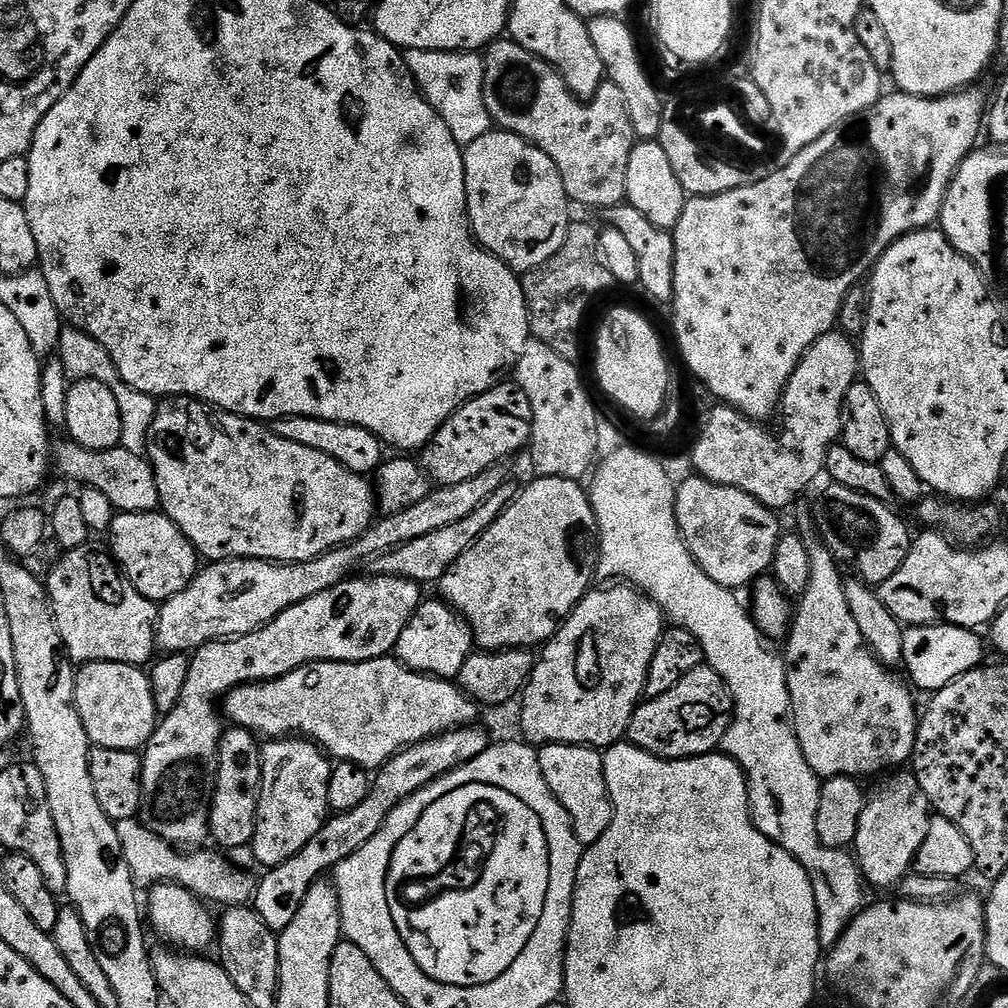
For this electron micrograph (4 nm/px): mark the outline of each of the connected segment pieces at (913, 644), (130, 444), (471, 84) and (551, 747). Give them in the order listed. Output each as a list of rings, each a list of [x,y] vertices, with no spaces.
[[[918,624],[905,627],[904,637],[902,638],[902,654],[904,655],[902,668],[903,671],[908,671],[909,677],[907,676],[907,679],[917,689],[920,687],[925,694],[931,694],[937,692],[942,686],[954,682],[954,678],[958,678],[970,670],[981,667],[986,660],[986,657],[984,657],[984,644],[986,648],[986,640],[985,637],[983,640],[980,635],[979,631],[970,628],[959,628],[953,624]]]
[[[61,327],[58,358],[66,370],[69,381],[97,380],[106,386],[110,386],[110,391],[114,393],[114,398],[118,398],[118,410],[122,414],[120,447],[130,450],[130,454],[144,456],[148,447],[148,435],[156,417],[157,397],[150,394],[142,394],[130,387],[118,374],[110,354],[106,354],[104,347],[94,338],[90,338],[90,334],[86,334],[81,328]]]
[[[409,48],[406,59],[417,88],[423,91],[424,98],[432,104],[433,110],[448,122],[450,134],[456,136],[459,144],[466,146],[470,142],[478,142],[482,134],[490,131],[484,101],[484,65],[479,55]]]
[[[546,744],[539,749],[539,754],[546,786],[550,786],[554,798],[558,798],[566,814],[570,814],[578,842],[582,846],[598,842],[612,821],[612,799],[608,797],[603,755],[583,744]]]

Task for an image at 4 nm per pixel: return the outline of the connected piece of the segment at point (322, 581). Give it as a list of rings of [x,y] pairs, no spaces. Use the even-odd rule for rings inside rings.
[[[503,463],[494,464],[482,470],[482,474],[466,478],[466,482],[433,487],[422,502],[406,506],[406,510],[398,510],[398,514],[381,515],[357,540],[332,548],[313,560],[297,564],[278,564],[270,560],[218,560],[201,567],[182,594],[174,594],[174,598],[159,605],[157,645],[168,654],[188,654],[212,640],[256,632],[290,606],[298,606],[298,602],[306,602],[306,598],[314,598],[314,594],[322,594],[322,590],[330,590],[349,579],[363,560],[375,561],[376,557],[384,556],[406,542],[414,542],[414,538],[423,538],[434,530],[462,522],[462,518],[474,514],[494,490],[503,486],[506,482],[504,467]]]

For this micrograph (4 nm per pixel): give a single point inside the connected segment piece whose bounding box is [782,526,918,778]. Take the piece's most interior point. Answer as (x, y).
(853, 717)

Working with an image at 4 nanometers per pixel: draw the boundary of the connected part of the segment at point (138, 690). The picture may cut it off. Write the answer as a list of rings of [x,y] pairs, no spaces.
[[[94,662],[76,672],[74,701],[89,741],[97,748],[134,752],[143,749],[154,734],[158,713],[152,681],[143,667],[118,662]]]

